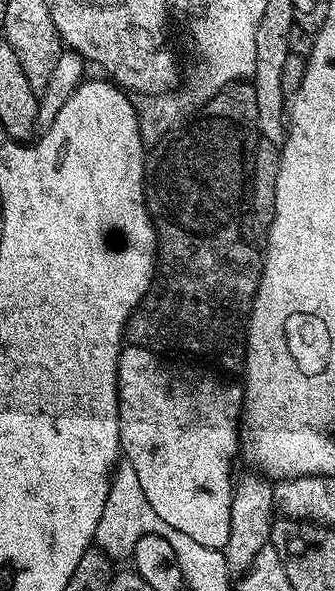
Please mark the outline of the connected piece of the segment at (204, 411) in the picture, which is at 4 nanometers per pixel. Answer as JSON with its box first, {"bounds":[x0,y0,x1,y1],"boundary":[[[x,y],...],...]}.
{"bounds":[118,346,244,551],"boundary":[[[123,346],[118,358],[120,451],[125,462],[136,469],[140,489],[144,489],[148,505],[152,505],[152,513],[156,513],[156,517],[160,517],[164,525],[188,533],[192,541],[197,541],[208,549],[221,551],[226,546],[230,532],[230,514],[234,500],[230,462],[240,455],[244,387],[241,382],[225,383],[222,380],[225,378],[213,370],[203,369],[198,365],[173,367],[170,363],[162,363],[162,359],[161,354],[149,347]]]}

